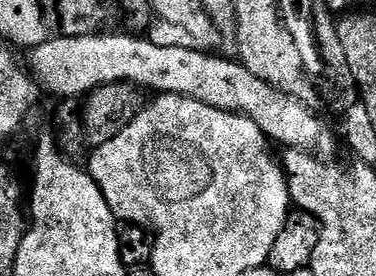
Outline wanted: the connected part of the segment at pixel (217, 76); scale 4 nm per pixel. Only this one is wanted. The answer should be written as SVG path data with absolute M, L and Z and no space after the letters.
M57 33L54 39L45 39L32 48L28 70L44 90L46 87L61 99L88 96L96 87L108 83L132 83L142 89L150 87L153 93L186 95L215 109L246 115L259 125L266 139L274 144L282 143L285 149L314 153L332 149L333 135L328 125L305 104L308 102L304 98L272 87L267 81L255 77L255 73L236 58L220 59L217 53L208 51L155 45L147 37L136 39L133 35L109 34Z

